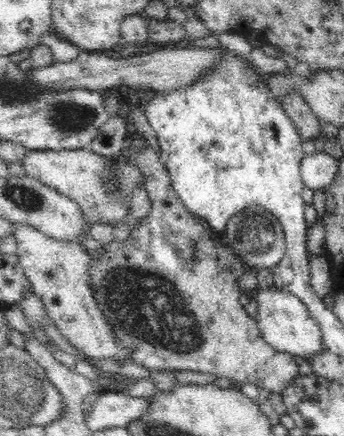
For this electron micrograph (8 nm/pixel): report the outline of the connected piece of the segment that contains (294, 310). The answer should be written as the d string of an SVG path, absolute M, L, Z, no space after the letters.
M274 285L265 289L258 287L252 295L257 299L259 307L257 324L262 337L278 353L287 353L291 357L299 356L311 361L312 357L320 356L327 349L320 323L312 317L308 307L296 295L279 290Z

